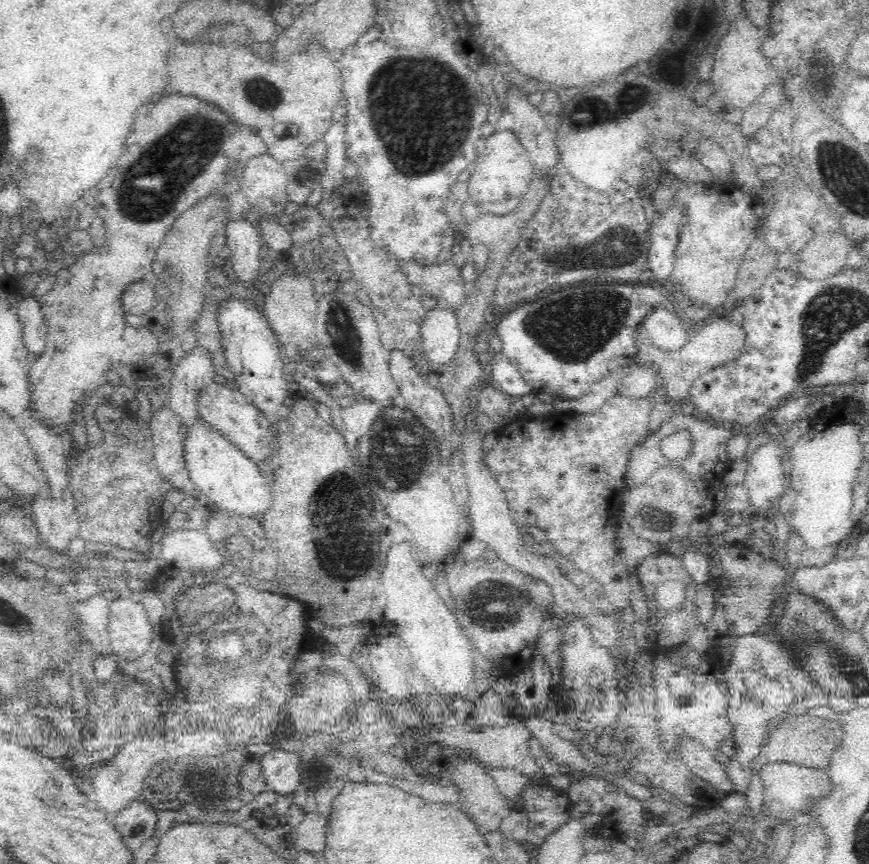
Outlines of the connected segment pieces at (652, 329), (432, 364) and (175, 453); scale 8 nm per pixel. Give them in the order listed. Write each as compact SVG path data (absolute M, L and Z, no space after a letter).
M664 307L650 314L642 327L651 343L659 349L680 350L689 337L681 320Z
M430 309L421 326L423 350L420 360L432 371L450 365L462 346L461 340L456 311Z
M164 408L154 414L153 425L150 428L154 430L155 463L157 464L157 470L161 473L162 479L166 480L172 488L178 489L180 494L184 494L184 498L187 500L202 498L202 496L198 496L198 492L200 491L191 480L187 459L184 457L186 451L186 434L181 428L179 419L172 414L170 409Z

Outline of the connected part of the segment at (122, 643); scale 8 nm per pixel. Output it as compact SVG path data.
M128 595L113 596L109 616L109 646L124 660L139 660L151 650L154 623L148 611Z

